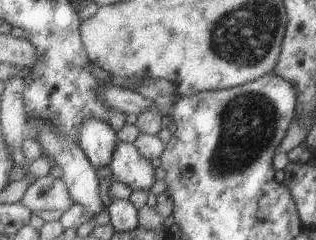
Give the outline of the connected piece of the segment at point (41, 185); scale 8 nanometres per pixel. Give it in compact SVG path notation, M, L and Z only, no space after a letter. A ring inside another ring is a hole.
M46 175L32 180L18 204L27 208L30 215L36 215L45 211L67 211L74 203L63 180Z

